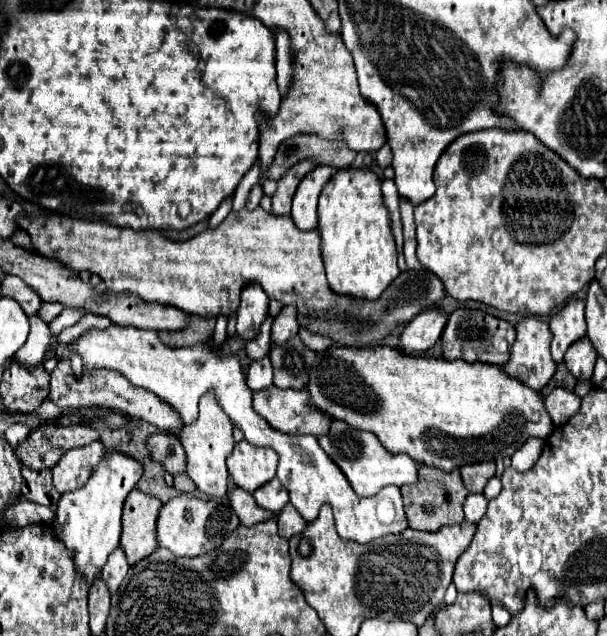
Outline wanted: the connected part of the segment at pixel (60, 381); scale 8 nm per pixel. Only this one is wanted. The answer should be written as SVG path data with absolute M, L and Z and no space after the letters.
M68 359L60 361L58 367L52 371L50 401L60 409L72 409L72 407L82 409L88 405L112 405L112 409L120 409L122 413L126 413L130 417L144 419L144 421L156 425L158 429L174 433L174 435L180 433L184 427L184 421L180 415L176 415L176 409L172 409L166 401L160 401L160 397L156 397L154 393L128 385L128 381L124 381L124 377L120 377L120 373L110 371L110 369L94 369L94 371L84 371L82 377L76 379L70 369Z

